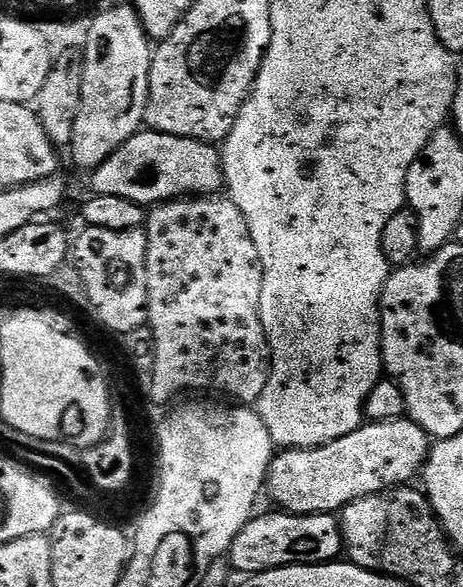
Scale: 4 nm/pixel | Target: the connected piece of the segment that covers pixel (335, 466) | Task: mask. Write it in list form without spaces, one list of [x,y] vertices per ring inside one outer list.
[[[405,416],[403,418],[395,418],[389,422],[368,422],[363,426],[359,426],[354,432],[350,432],[350,436],[342,436],[338,440],[334,440],[330,444],[322,444],[318,448],[306,448],[305,450],[285,450],[281,449],[275,455],[268,469],[268,476],[266,479],[266,494],[269,494],[274,501],[277,502],[281,511],[290,514],[336,514],[337,512],[349,506],[354,500],[365,498],[366,496],[374,496],[375,494],[382,494],[385,490],[394,490],[397,488],[404,488],[409,485],[408,482],[412,477],[419,475],[423,471],[424,464],[428,460],[428,452],[430,449],[430,439],[428,433],[422,429],[418,424],[414,424],[411,418]]]

